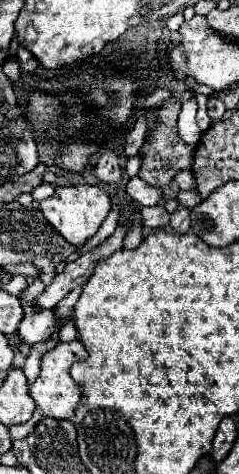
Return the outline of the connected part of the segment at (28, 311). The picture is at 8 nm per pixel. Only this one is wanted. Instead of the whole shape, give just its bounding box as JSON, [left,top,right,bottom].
[19,302,55,346]

